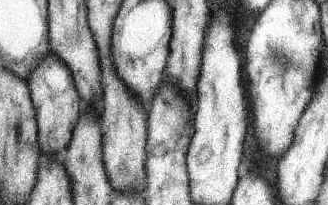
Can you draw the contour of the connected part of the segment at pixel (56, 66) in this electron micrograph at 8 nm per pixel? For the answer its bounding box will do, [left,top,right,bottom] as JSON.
[26,51,82,156]

